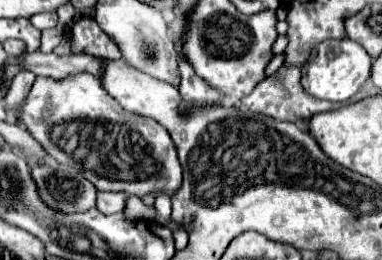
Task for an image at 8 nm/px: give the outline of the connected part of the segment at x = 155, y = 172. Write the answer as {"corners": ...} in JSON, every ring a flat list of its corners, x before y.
{"corners":[[76,73,76,75,64,77,64,79,36,77,36,81,34,81,34,85,32,85,32,91,30,91,28,99,26,99,26,105,22,107,20,119,24,121,24,125,28,127,28,131,34,135,34,139,36,139,38,143,42,143,42,147,44,147,44,151,46,151,48,155,52,155,60,165,68,165,68,167,80,171,80,173,82,173,88,181,92,181,100,191,122,191,122,193,128,193,128,195,138,195,138,197,142,197,142,195,146,195,146,193,154,193,154,195,156,195,156,193,162,193,162,191,168,193,168,195,172,195,172,193,180,187,182,167,180,167,180,163,178,163,176,147,174,147,174,141,172,141,170,133,168,133,162,125,158,125,158,121,154,121,154,119,150,119,150,117,142,117,142,115,124,111,124,109,118,105,118,101,114,101,114,99,104,91,104,87,100,85,100,79,94,77,94,75,90,75,90,73]]}

